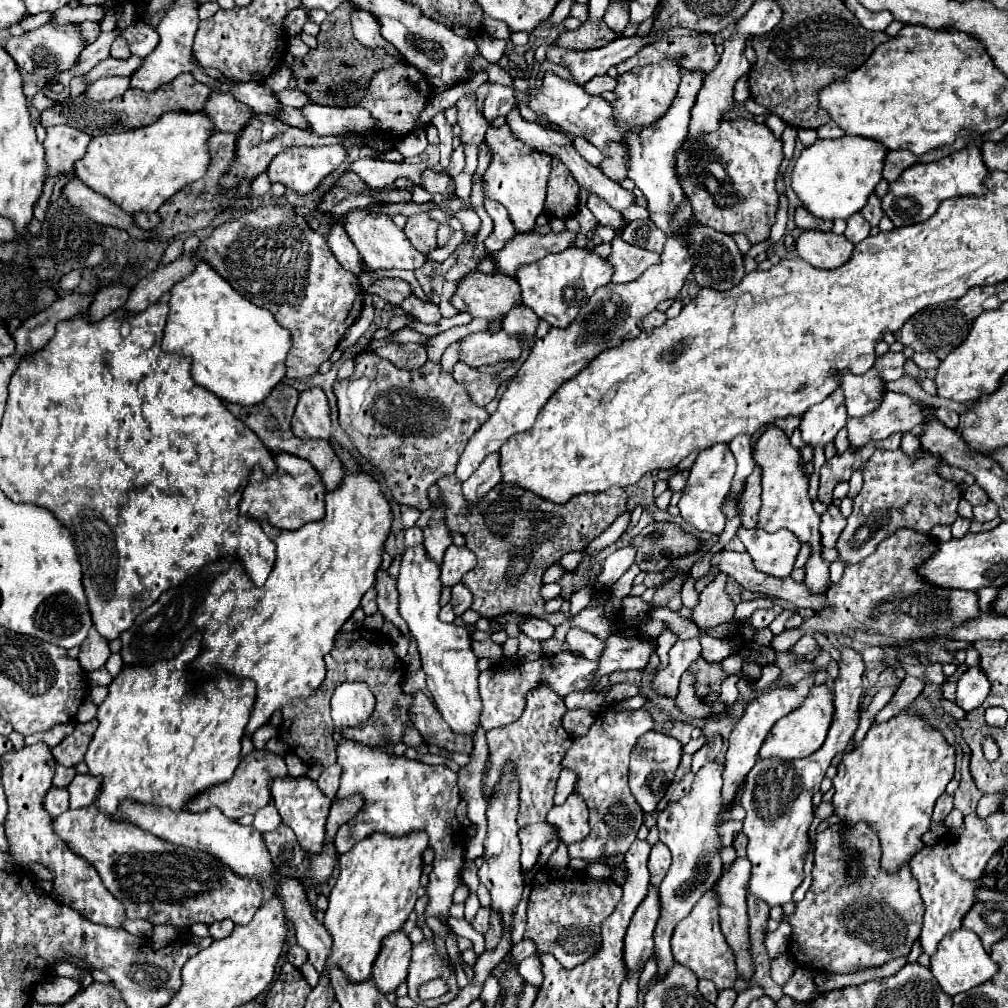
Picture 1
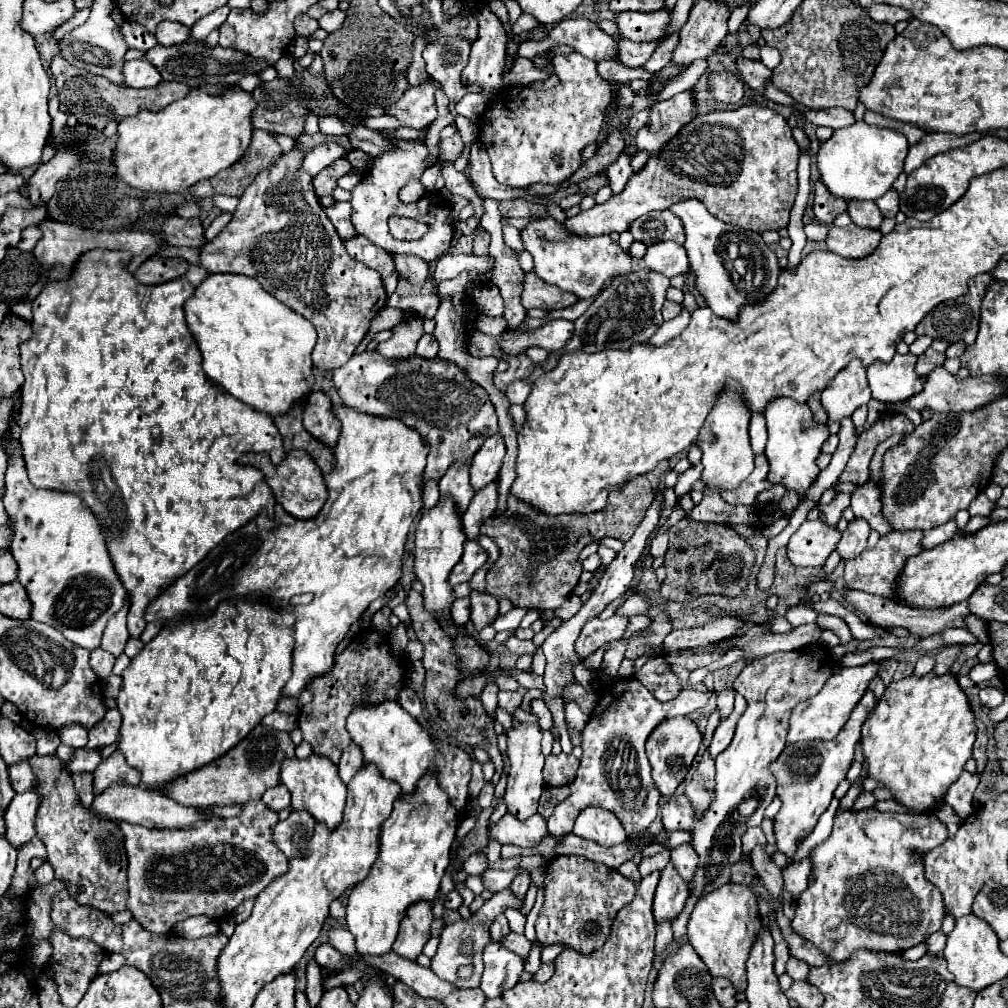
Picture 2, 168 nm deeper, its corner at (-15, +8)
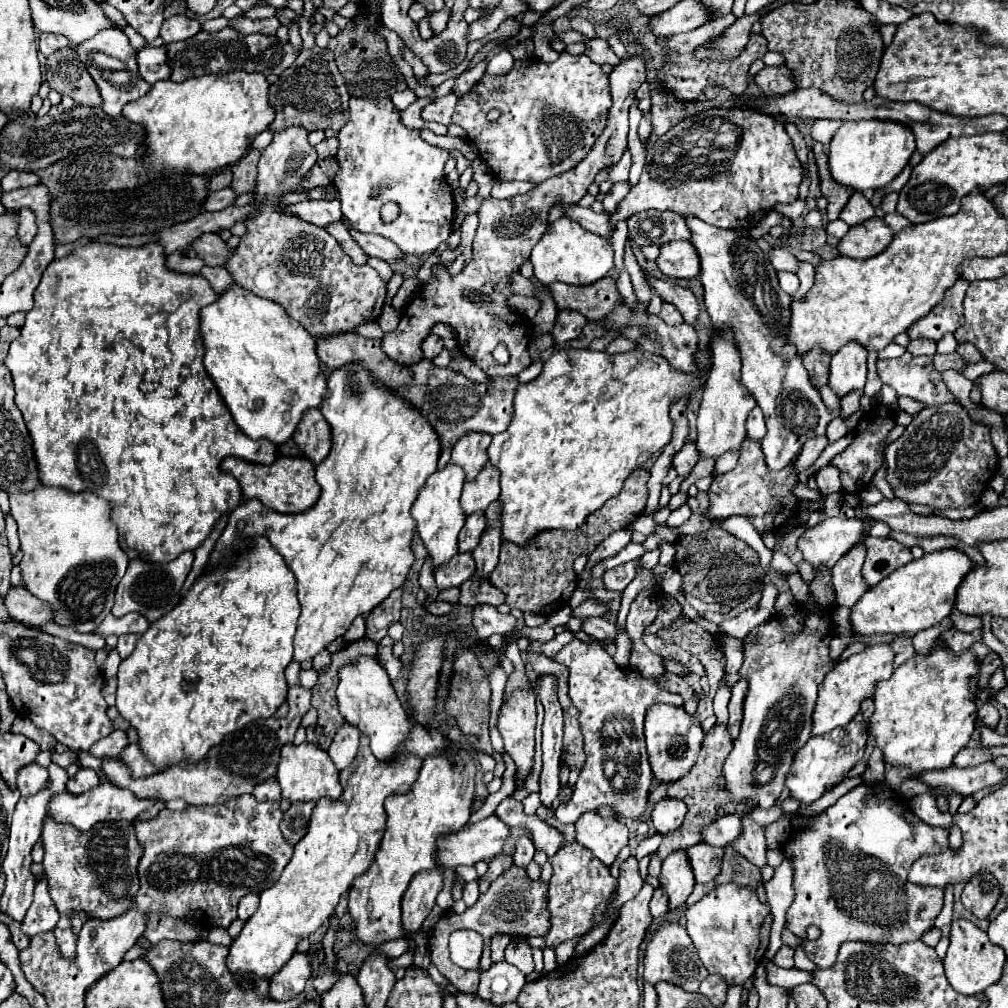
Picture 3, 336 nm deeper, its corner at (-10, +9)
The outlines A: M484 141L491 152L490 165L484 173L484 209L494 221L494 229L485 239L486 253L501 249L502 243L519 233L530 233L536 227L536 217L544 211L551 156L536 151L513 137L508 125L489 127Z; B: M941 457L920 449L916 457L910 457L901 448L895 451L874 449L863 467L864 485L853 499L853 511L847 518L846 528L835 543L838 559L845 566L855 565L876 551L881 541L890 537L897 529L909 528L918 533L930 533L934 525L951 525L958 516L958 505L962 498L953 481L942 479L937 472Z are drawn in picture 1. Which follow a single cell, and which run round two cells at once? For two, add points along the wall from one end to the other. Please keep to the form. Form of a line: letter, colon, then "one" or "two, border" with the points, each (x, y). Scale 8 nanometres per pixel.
A: two, border (485, 197), (488, 196), (497, 200), (507, 210), (515, 233)
B: one

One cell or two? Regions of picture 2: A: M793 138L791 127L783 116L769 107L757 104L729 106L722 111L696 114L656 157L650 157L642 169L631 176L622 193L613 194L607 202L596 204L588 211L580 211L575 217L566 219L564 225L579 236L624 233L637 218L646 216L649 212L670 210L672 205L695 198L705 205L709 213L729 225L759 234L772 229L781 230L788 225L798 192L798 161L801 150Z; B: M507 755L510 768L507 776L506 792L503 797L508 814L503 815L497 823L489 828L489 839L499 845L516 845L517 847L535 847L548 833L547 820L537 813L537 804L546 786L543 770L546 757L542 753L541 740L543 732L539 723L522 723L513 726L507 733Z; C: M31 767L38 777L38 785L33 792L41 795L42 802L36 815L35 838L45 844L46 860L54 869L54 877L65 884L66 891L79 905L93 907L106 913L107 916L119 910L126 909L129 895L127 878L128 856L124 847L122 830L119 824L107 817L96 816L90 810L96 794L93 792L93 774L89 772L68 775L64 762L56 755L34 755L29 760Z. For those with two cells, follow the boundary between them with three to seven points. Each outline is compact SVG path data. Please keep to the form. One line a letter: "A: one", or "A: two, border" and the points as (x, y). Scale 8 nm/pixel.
A: one
B: two, border (536, 813), (522, 820), (517, 816), (508, 814)
C: two, border (72, 776), (71, 780), (78, 799), (89, 808)

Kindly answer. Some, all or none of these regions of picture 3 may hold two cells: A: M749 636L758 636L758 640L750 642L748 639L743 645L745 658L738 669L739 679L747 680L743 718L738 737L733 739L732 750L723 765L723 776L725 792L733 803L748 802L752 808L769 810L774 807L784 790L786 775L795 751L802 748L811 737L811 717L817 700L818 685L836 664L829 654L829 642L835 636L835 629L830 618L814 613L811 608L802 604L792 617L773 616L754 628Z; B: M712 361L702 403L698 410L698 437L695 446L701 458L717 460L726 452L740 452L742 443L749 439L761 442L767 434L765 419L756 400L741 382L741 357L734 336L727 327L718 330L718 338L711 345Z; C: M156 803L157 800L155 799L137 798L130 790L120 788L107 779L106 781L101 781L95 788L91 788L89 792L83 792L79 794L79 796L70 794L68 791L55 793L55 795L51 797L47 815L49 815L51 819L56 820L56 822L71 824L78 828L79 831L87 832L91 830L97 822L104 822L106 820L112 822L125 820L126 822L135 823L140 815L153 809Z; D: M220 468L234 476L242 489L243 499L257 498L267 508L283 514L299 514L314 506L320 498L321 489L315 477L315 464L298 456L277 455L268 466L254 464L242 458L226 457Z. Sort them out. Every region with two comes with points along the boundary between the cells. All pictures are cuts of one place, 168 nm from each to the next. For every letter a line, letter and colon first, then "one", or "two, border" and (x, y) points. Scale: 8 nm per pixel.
A: one
B: two, border (756, 405), (747, 414), (745, 419), (744, 425), (747, 438)
C: one
D: one

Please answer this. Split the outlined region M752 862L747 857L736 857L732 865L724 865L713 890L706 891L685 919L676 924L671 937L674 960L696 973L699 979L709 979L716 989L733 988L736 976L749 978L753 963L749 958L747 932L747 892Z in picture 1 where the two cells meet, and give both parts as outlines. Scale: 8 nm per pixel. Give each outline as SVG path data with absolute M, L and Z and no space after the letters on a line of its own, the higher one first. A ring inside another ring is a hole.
M736 857L732 865L724 865L721 870L720 878L717 878L713 885L713 892L718 900L718 912L720 928L726 937L726 941L734 950L736 956L736 966L738 975L749 978L753 974L753 963L749 958L749 937L747 932L748 914L747 914L747 892L749 878L751 878L752 862L747 857Z
M713 890L706 891L690 914L676 924L671 937L671 949L678 964L690 968L699 979L714 982L716 989L722 991L733 988L738 970L734 950L720 928L718 908L718 900Z

